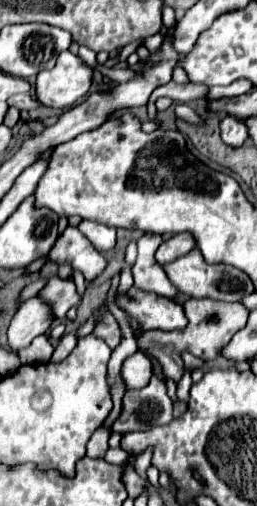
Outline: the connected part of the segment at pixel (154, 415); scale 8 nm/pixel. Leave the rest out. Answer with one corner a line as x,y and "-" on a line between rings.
152,376
144,388
126,390
122,398
122,412
112,424
112,430
126,434
162,426
172,420
172,410
174,406
166,394
166,384

